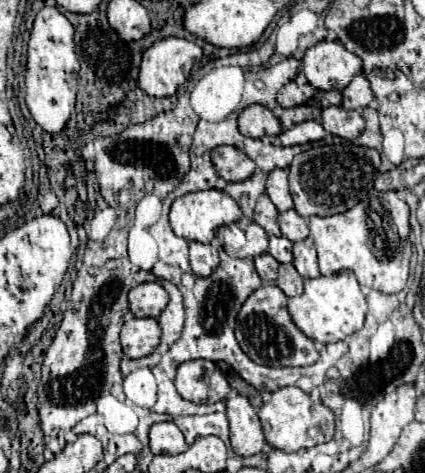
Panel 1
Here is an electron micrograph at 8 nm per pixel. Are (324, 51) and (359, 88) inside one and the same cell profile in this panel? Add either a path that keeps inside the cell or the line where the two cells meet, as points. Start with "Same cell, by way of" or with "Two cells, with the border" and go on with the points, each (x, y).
Two cells, with the border (340, 91), (343, 91), (351, 83), (351, 80), (353, 80), (353, 78), (357, 76), (358, 73), (362, 73)

